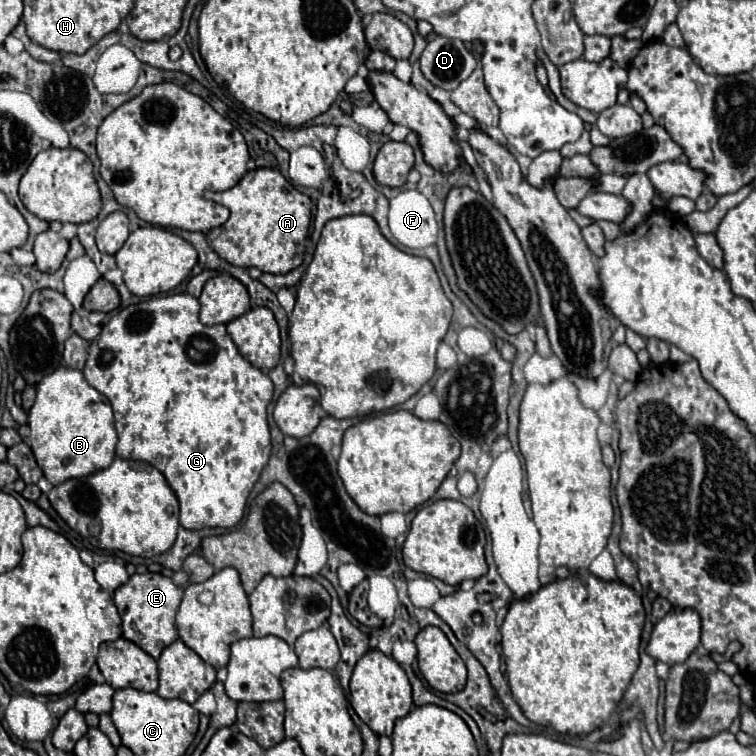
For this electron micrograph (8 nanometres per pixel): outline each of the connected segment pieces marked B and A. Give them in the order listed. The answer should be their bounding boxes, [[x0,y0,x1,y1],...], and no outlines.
[[28,366,118,486],[206,170,312,274]]

